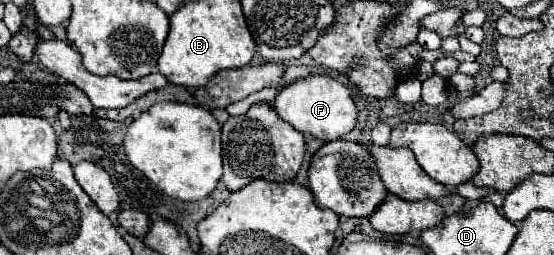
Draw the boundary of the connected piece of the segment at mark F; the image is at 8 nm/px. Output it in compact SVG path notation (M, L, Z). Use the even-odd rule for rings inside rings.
M309 75L291 85L285 85L277 93L273 107L277 115L283 121L291 123L297 131L309 133L321 141L333 141L343 137L355 127L355 121L357 121L357 109L349 89L329 75Z

